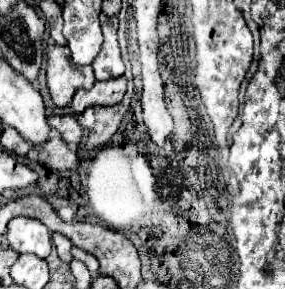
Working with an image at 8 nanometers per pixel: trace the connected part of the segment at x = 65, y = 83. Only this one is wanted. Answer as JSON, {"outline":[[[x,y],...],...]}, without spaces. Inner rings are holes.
{"outline":[[[47,46],[47,88],[55,106],[67,106],[79,88],[89,90],[93,84],[93,68],[73,64],[67,46]]]}

